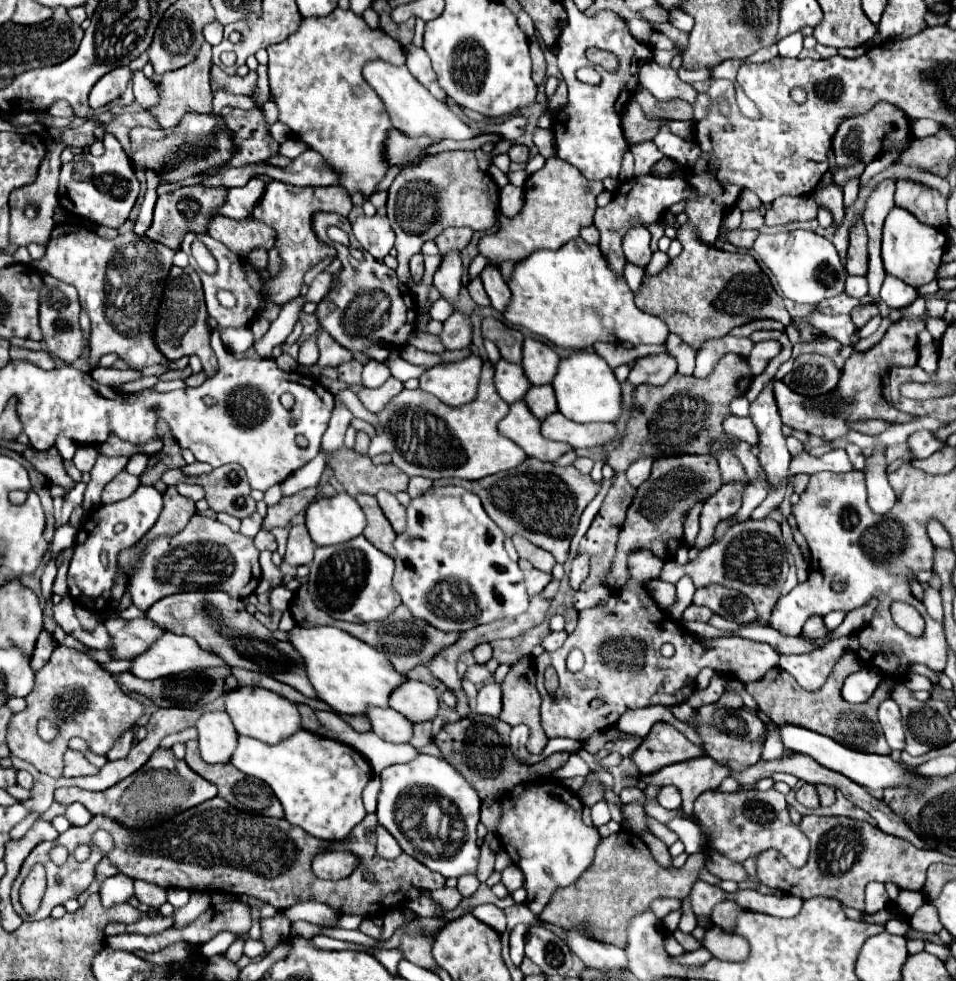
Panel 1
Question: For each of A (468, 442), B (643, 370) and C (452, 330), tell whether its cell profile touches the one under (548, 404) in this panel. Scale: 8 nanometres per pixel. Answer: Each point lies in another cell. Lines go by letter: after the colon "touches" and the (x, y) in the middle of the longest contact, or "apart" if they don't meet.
A: apart
B: apart
C: apart

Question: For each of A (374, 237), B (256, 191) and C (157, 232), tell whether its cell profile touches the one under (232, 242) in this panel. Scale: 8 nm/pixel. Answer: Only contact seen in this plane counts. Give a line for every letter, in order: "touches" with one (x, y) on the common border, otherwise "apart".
A: apart
B: touches (231, 217)
C: touches (210, 221)

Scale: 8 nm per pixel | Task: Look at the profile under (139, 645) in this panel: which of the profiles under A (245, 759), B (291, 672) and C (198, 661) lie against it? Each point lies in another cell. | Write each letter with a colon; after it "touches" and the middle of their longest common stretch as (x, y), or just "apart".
A: apart
B: touches (156, 623)
C: touches (149, 646)

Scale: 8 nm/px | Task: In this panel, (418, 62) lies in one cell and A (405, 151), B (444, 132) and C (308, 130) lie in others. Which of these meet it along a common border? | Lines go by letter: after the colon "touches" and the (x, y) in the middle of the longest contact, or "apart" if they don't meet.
A: apart
B: touches (424, 85)
C: touches (405, 56)

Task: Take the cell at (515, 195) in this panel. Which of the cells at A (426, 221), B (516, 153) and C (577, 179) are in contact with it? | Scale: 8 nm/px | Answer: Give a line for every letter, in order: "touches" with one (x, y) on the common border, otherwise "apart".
A: touches (499, 201)
B: apart
C: touches (520, 209)

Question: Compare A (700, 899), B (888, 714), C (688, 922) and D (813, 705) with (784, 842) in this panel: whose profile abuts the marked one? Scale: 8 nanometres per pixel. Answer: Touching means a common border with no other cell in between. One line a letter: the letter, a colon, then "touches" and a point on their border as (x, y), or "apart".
A: apart
B: apart
C: apart
D: apart

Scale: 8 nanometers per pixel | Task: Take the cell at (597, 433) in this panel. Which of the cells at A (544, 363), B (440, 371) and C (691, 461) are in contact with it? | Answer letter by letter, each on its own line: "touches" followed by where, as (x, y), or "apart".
A: apart
B: apart
C: apart

